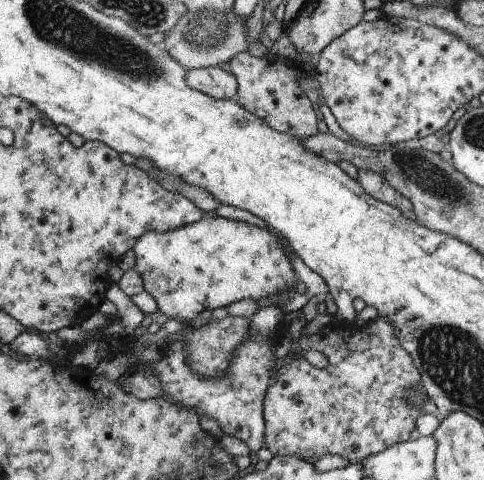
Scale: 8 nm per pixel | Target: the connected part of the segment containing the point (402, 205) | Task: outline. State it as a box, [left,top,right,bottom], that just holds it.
[357,168,415,220]

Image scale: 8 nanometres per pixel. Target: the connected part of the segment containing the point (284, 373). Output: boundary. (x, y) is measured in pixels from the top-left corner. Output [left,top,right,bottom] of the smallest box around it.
[262,318,431,462]

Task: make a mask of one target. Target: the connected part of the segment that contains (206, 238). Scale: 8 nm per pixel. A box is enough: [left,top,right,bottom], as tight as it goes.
[131,218,299,322]

